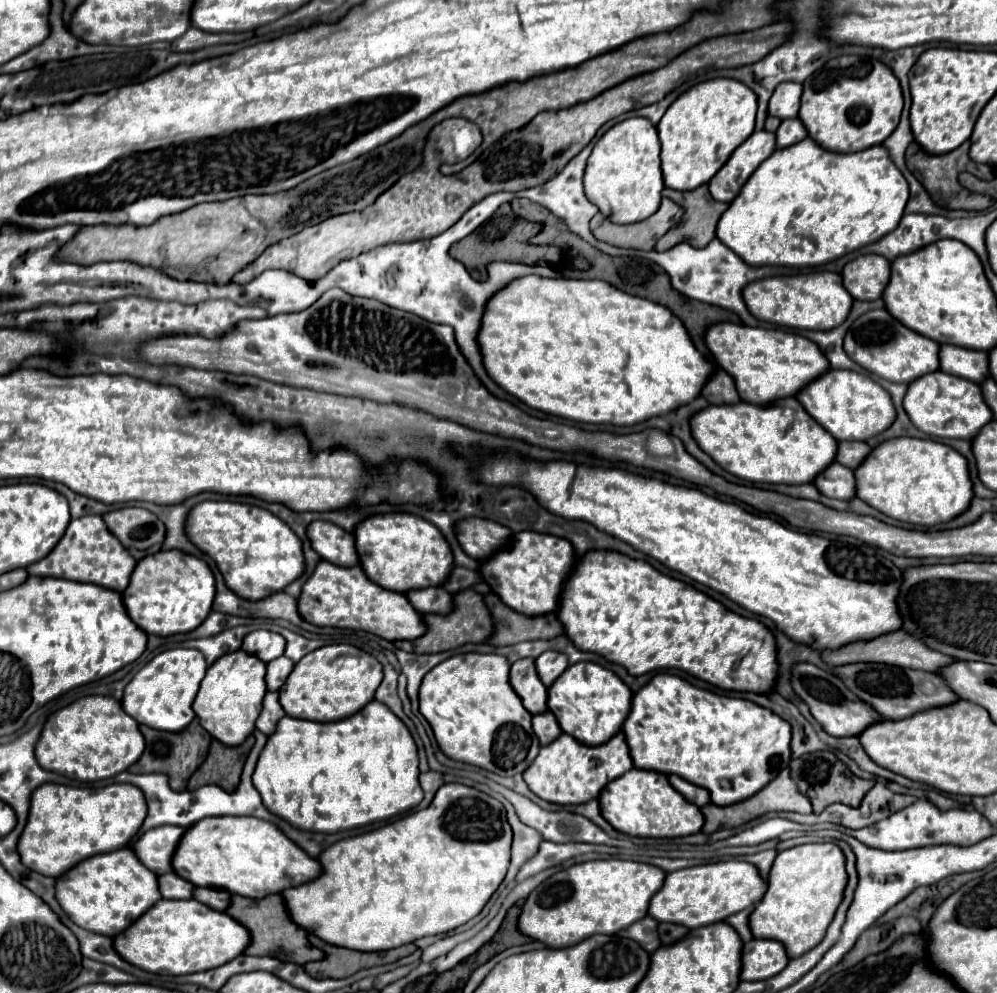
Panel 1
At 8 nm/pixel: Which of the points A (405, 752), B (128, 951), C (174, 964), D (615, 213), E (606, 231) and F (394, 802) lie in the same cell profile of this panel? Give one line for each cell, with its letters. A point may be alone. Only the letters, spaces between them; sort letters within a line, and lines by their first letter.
A F
B C
D
E

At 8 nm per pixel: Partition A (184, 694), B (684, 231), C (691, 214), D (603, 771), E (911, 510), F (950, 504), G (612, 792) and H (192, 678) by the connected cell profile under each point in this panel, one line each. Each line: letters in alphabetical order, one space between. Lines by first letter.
A H
B C
D
E F
G

